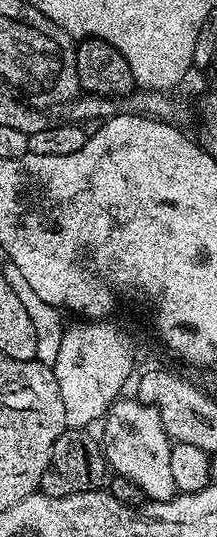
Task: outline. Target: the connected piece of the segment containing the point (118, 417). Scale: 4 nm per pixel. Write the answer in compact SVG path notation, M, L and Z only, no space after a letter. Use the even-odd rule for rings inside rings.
M119 397L106 413L101 427L100 442L104 447L109 469L115 475L127 477L135 482L144 492L147 499L163 502L175 497L170 448L172 440L166 435L164 424L154 406L138 401L137 397Z

